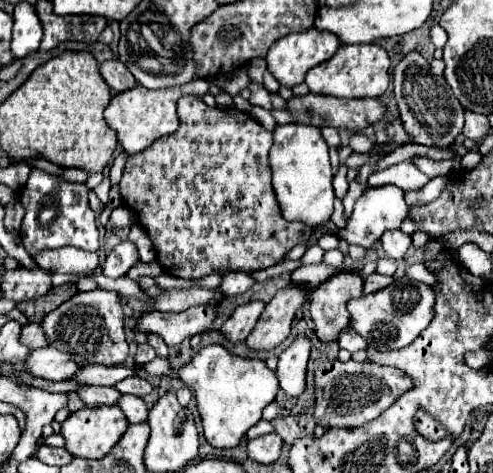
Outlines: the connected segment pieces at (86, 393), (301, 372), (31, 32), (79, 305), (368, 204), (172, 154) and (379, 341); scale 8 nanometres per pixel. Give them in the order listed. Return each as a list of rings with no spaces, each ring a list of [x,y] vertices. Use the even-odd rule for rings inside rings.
[[[83,385],[81,389],[77,389],[77,395],[87,407],[101,407],[101,405],[115,405],[121,393],[115,387],[95,387],[95,385],[85,387]]]
[[[297,335],[289,347],[279,355],[279,365],[277,365],[277,377],[279,377],[279,387],[287,395],[301,395],[305,389],[305,371],[307,371],[307,361],[309,361],[309,349],[311,349],[311,339],[307,335]]]
[[[17,3],[13,11],[13,41],[11,41],[11,51],[17,59],[33,53],[39,49],[43,31],[39,17],[35,15],[35,5],[31,3]]]
[[[95,289],[73,295],[67,303],[43,317],[41,329],[53,347],[63,353],[71,353],[75,363],[79,363],[81,367],[85,367],[87,363],[101,363],[113,367],[121,365],[127,357],[129,345],[123,333],[123,307],[115,291]]]
[[[383,185],[383,187],[369,187],[357,201],[355,201],[355,209],[353,215],[349,219],[349,225],[345,231],[341,231],[341,239],[345,239],[347,243],[355,243],[361,245],[365,249],[371,249],[373,241],[377,241],[385,231],[389,229],[399,229],[401,223],[405,221],[409,213],[409,207],[405,203],[405,191],[399,189],[397,185]]]
[[[181,97],[177,103],[177,113],[179,113],[179,129],[173,135],[161,137],[157,139],[151,147],[147,147],[141,153],[135,153],[127,159],[125,169],[123,169],[123,177],[121,177],[121,199],[123,203],[131,209],[135,221],[145,229],[145,233],[149,235],[149,239],[153,241],[153,247],[157,251],[157,261],[163,265],[163,269],[169,275],[175,277],[183,277],[183,279],[199,279],[205,277],[209,273],[223,273],[223,271],[255,271],[255,269],[265,269],[271,265],[277,265],[287,251],[291,251],[291,247],[305,243],[313,229],[307,227],[305,223],[299,221],[287,221],[283,219],[281,211],[279,211],[279,203],[275,199],[275,191],[271,187],[271,169],[267,163],[267,155],[273,143],[273,133],[267,131],[259,121],[255,121],[249,113],[239,111],[235,107],[223,109],[223,107],[207,107],[201,97]]]
[[[399,277],[377,293],[351,299],[351,303],[347,303],[347,311],[351,315],[349,325],[367,341],[367,345],[379,351],[403,349],[409,343],[413,343],[419,337],[419,333],[431,323],[433,301],[435,301],[435,295],[429,285],[413,281],[409,277]]]

